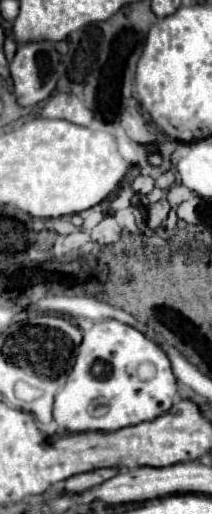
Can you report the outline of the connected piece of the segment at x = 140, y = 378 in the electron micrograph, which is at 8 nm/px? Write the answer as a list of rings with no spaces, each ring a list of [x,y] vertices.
[[[113,319],[99,321],[87,333],[83,333],[77,361],[69,373],[65,387],[55,397],[55,407],[53,407],[55,431],[47,433],[47,439],[53,441],[63,435],[87,433],[87,431],[113,433],[113,431],[129,427],[129,425],[153,421],[171,409],[175,395],[177,395],[177,381],[171,371],[169,357],[155,341],[147,339],[141,331],[137,331],[135,327],[129,327],[125,323],[119,323]]]

